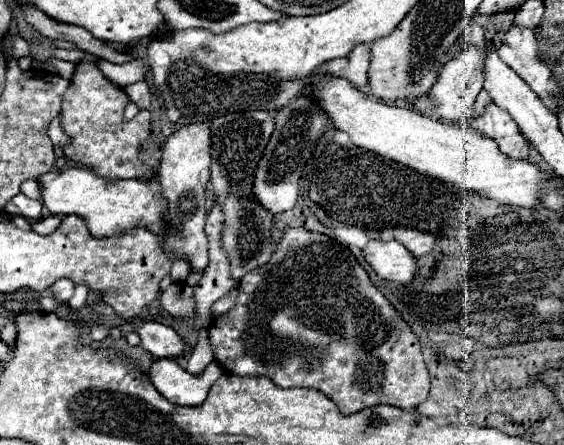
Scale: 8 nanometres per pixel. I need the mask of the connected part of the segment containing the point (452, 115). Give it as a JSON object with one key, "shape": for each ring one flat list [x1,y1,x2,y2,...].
{"shape":[[468,47,468,51,460,53,456,59,452,59,442,67,438,81,432,85,430,91,430,97,438,101,438,107,432,111,424,111,424,115,438,119,442,123,458,123,472,109,472,103,476,101,476,95,480,93,482,85,484,85,484,69,480,67,480,51,476,51,476,47]]}

